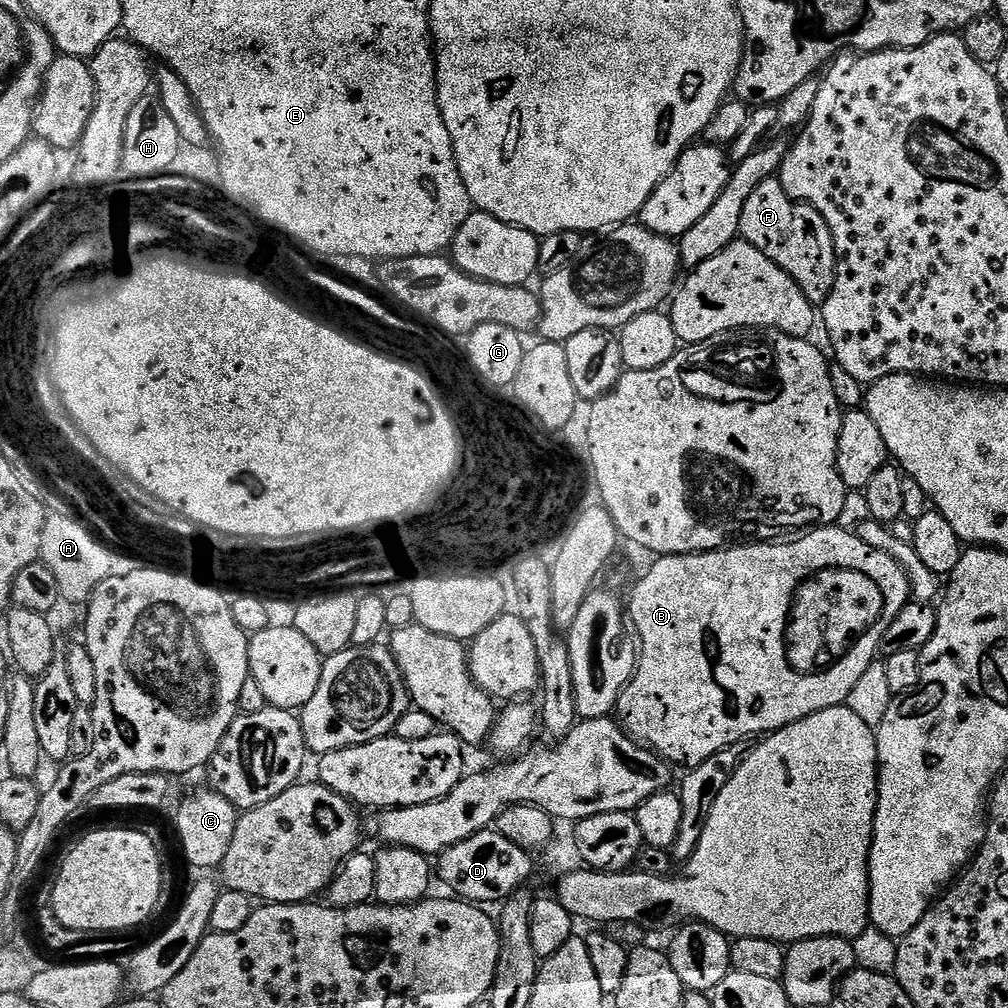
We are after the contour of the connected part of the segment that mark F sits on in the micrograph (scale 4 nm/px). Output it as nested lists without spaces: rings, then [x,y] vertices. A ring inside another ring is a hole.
[[[779,179],[764,180],[756,187],[754,194],[750,194],[750,198],[746,198],[746,206],[742,210],[740,236],[750,246],[762,250],[762,254],[766,254],[766,258],[770,258],[770,262],[782,266],[782,270],[786,270],[786,274],[790,274],[790,278],[794,278],[794,282],[798,282],[802,294],[806,294],[806,298],[810,298],[813,306],[824,305],[834,286],[836,251],[830,234],[830,226],[826,226],[826,222],[818,210],[814,210],[810,205],[801,201],[792,200],[790,194],[786,194]]]

